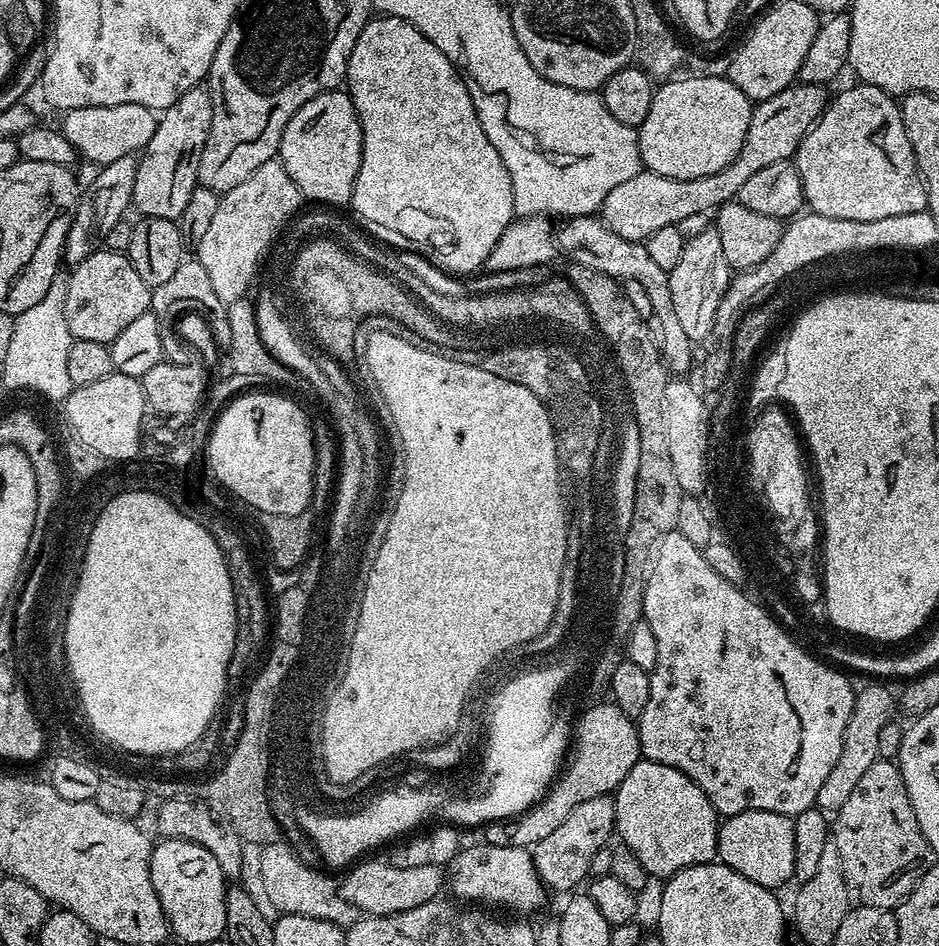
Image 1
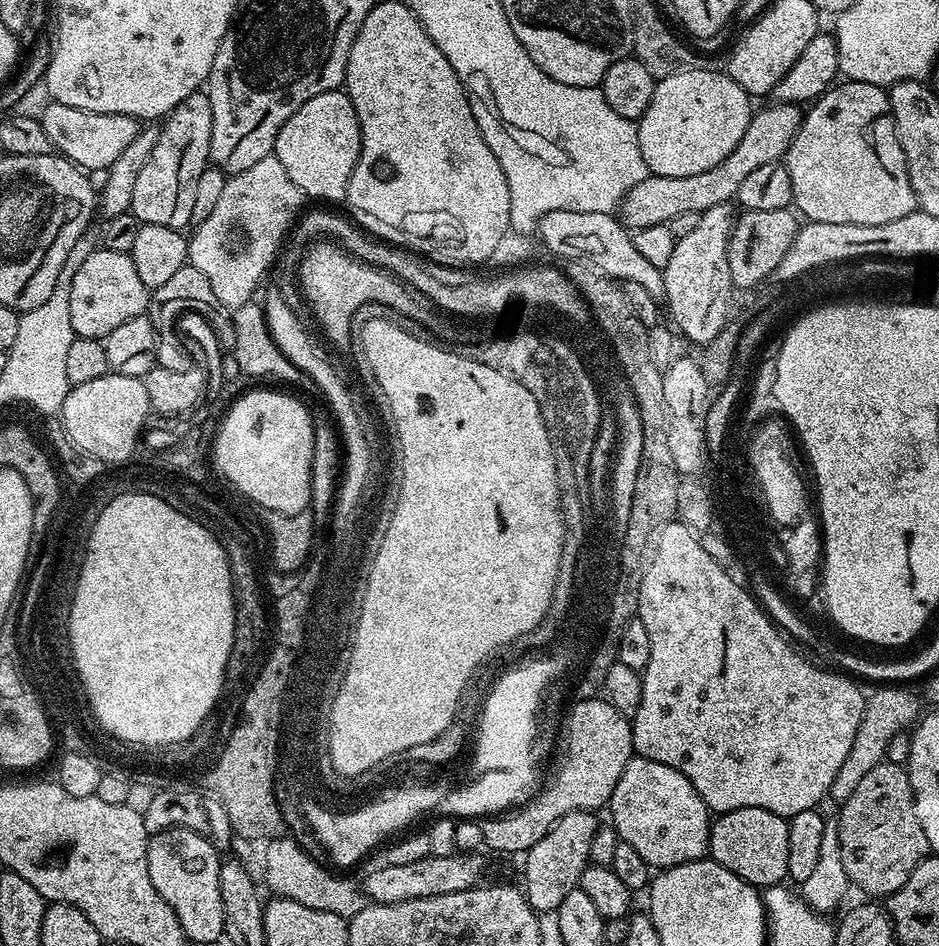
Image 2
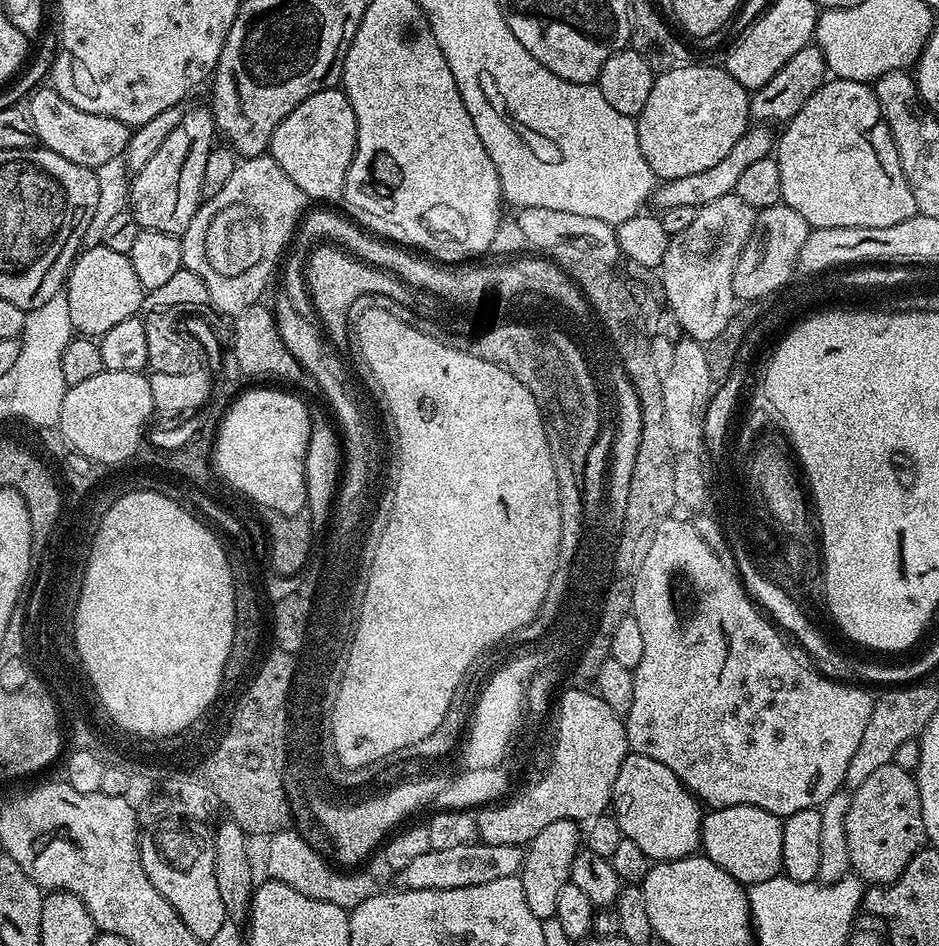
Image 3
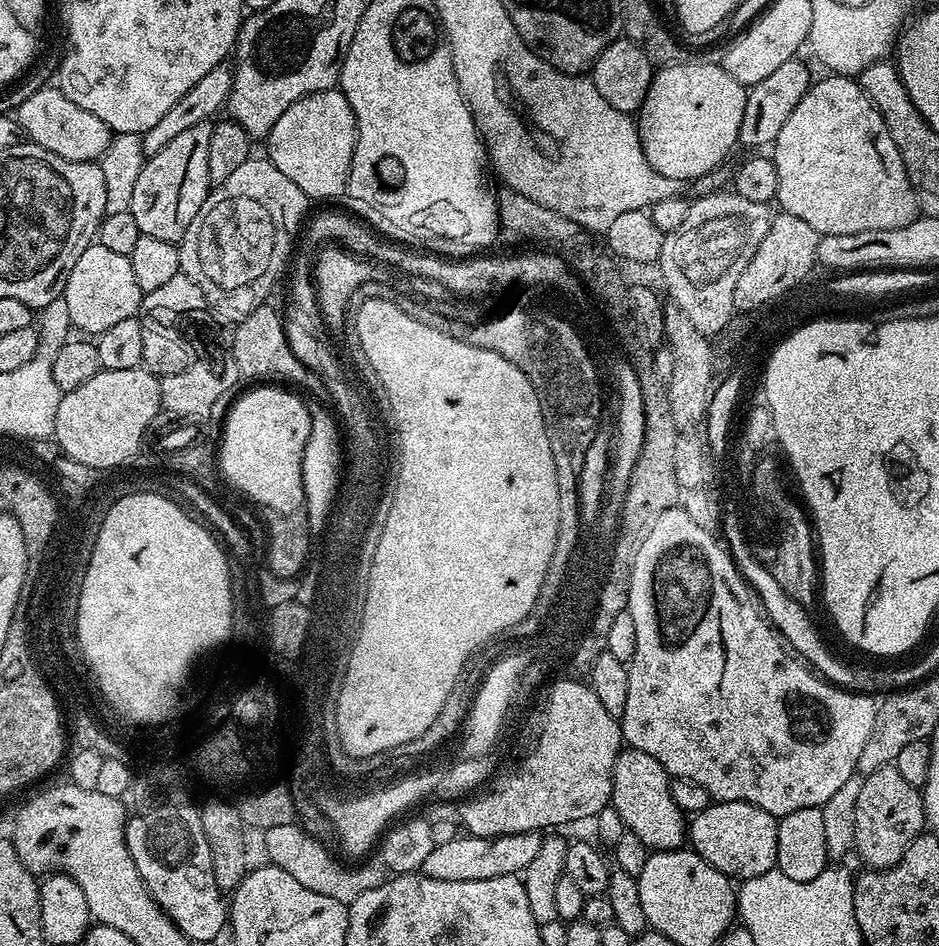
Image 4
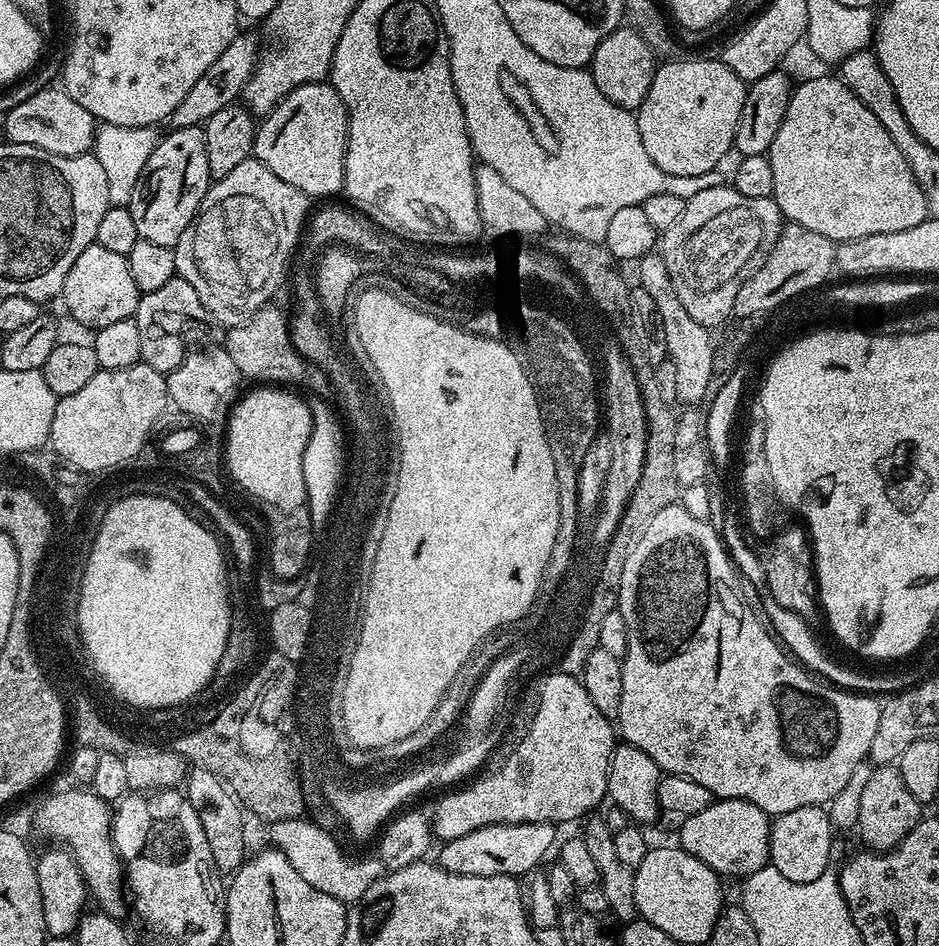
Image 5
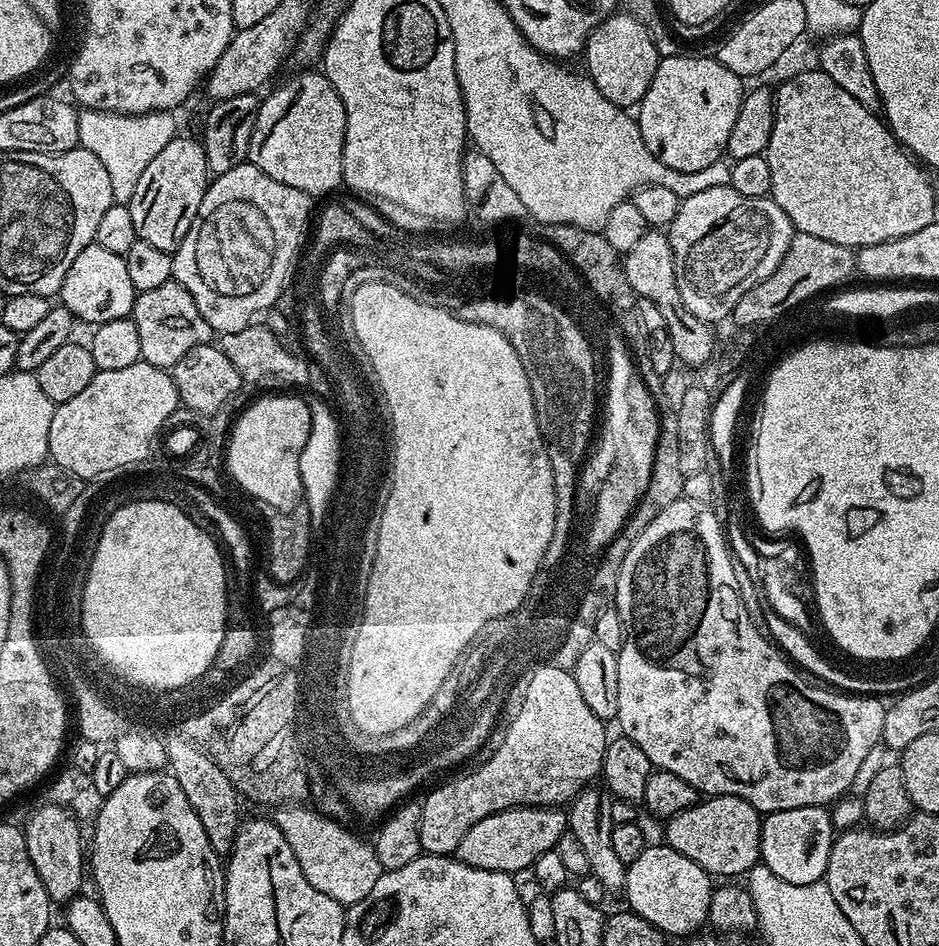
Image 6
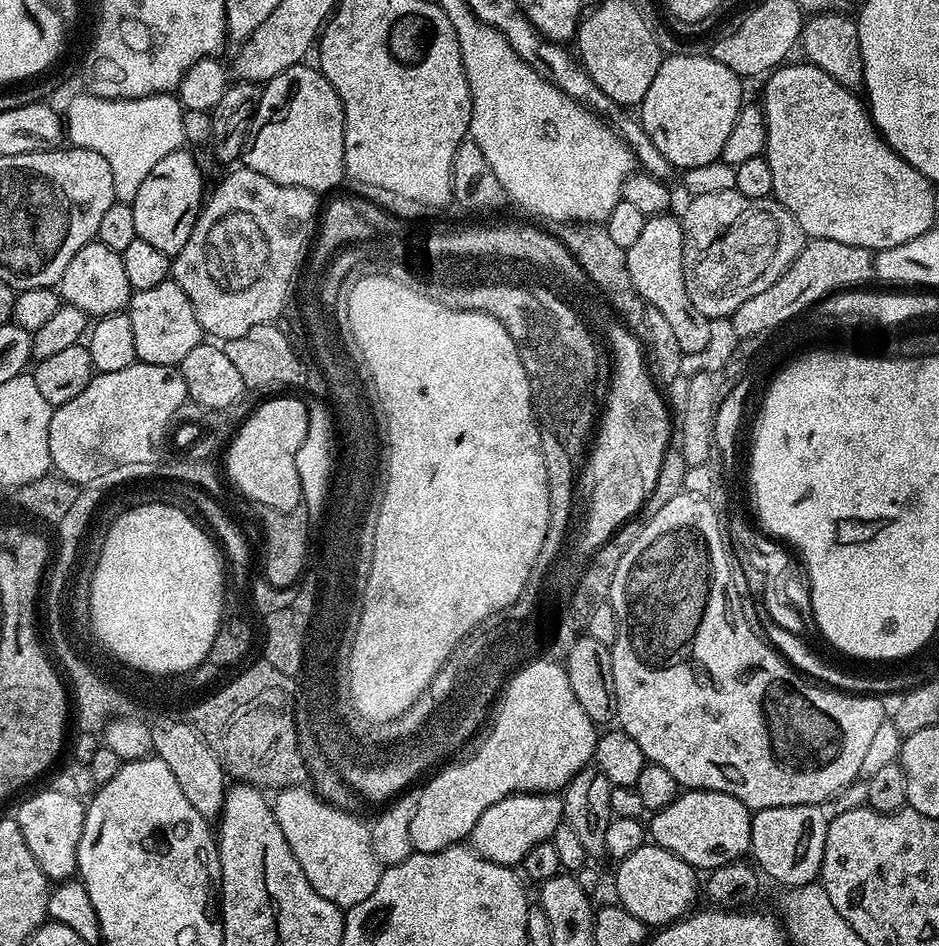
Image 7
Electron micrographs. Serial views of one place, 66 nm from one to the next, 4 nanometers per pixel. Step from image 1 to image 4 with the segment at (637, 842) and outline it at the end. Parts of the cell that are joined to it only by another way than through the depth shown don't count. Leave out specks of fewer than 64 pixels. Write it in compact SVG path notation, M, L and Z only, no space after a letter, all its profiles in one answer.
M625 747L616 759L610 806L618 810L625 829L634 833L652 852L675 852L686 844L686 816L671 796L670 777L650 754Z

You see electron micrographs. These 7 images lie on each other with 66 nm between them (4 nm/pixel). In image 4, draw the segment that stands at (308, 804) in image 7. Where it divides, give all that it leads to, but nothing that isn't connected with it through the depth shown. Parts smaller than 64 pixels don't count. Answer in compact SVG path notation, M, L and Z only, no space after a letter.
M296 822L266 829L262 832L262 838L264 838L264 852L268 855L265 857L271 863L286 870L286 874L292 875L297 882L302 882L302 886L307 886L309 890L315 890L317 894L326 894L326 898L338 898L338 902L343 904L351 904L354 898L358 898L358 894L384 883L386 879L385 873L379 867L372 868L369 872L355 872L352 868L343 868L328 853L329 849L325 845L310 838L310 834L306 834Z

